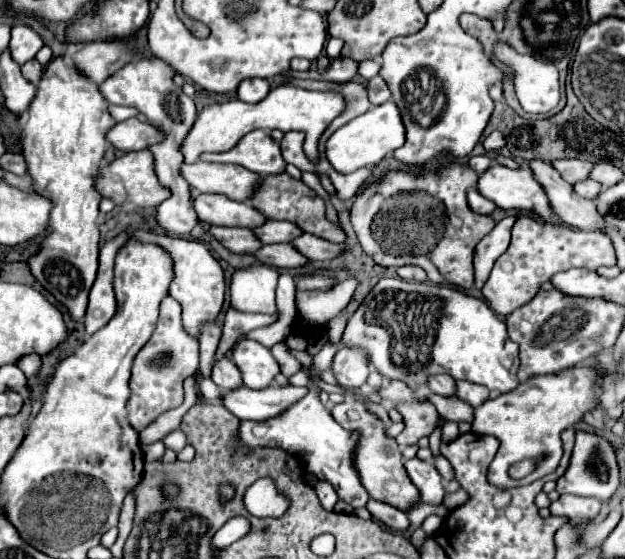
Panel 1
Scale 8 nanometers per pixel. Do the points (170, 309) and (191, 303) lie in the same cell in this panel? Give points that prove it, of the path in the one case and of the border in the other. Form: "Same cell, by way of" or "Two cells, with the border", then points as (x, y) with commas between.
Two cells, with the border (169, 296), (176, 299), (181, 305), (181, 316), (185, 330), (190, 332), (190, 335), (199, 336)

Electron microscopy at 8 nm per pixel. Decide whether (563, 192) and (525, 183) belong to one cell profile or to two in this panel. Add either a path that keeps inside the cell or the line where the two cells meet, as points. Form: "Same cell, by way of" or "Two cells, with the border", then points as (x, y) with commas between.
Two cells, with the border (528, 163), (534, 172), (537, 182), (546, 190), (550, 205), (562, 223)

